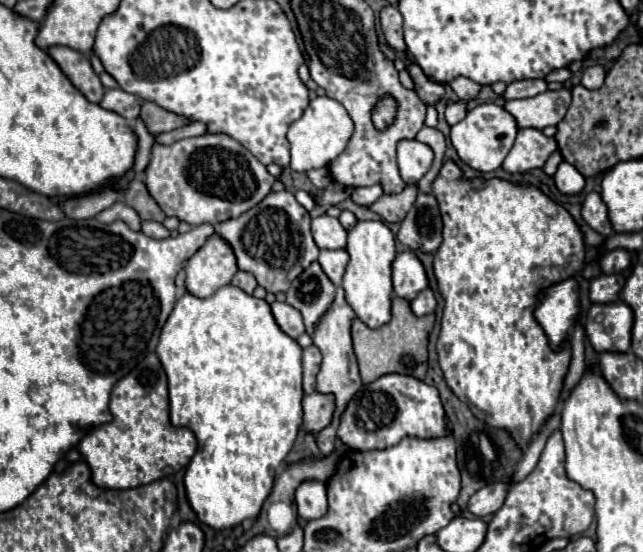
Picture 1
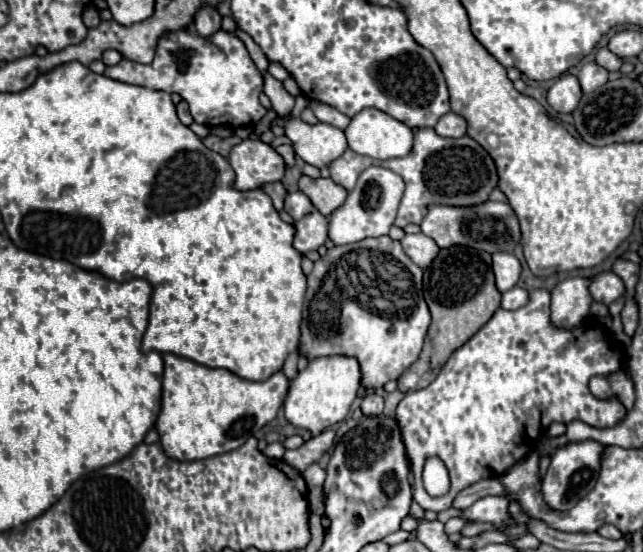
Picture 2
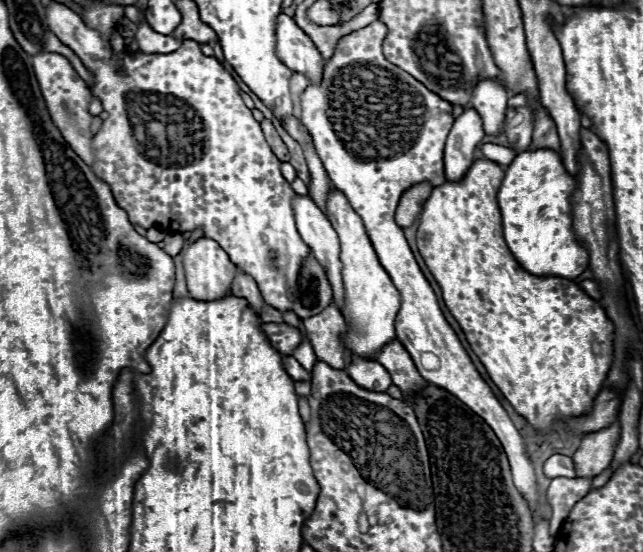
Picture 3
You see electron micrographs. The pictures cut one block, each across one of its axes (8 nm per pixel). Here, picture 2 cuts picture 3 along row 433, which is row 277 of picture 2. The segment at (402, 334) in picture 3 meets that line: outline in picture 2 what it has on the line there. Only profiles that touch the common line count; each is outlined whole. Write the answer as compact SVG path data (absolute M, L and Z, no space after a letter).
M496 252L496 254L492 254L492 272L496 278L498 292L506 292L518 282L520 262L516 256L512 256L508 252Z

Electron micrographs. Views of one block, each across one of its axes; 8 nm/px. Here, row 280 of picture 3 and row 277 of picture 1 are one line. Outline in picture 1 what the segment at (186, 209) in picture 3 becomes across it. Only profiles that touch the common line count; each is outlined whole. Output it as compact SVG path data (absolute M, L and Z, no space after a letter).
M288 190L270 192L258 206L250 208L246 214L222 222L216 232L234 248L238 258L238 268L252 272L260 286L268 292L286 292L296 276L300 276L316 258L318 246L310 234L310 214L302 204L296 202L294 194Z

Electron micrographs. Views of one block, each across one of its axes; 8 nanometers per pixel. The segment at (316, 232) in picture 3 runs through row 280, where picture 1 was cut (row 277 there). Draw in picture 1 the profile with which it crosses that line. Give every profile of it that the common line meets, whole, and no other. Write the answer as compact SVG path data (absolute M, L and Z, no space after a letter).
M320 250L320 256L318 256L318 262L322 264L324 272L334 282L334 286L342 284L342 276L348 260L350 256L346 254L346 250Z

